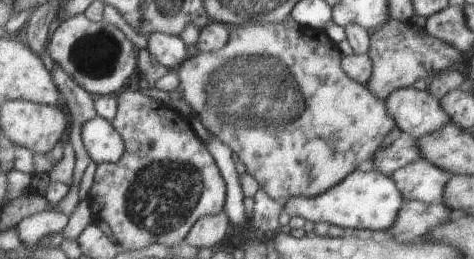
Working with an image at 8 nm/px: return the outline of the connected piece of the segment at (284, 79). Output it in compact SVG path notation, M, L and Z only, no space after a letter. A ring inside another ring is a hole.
M290 16L280 23L248 21L231 26L230 32L228 43L221 50L201 51L181 65L177 90L192 107L192 116L238 154L247 173L259 182L270 198L284 208L292 197L324 194L362 162L372 160L374 152L396 124L388 116L384 100L376 98L365 84L344 74L343 54L337 44L328 40L324 30L302 27Z

